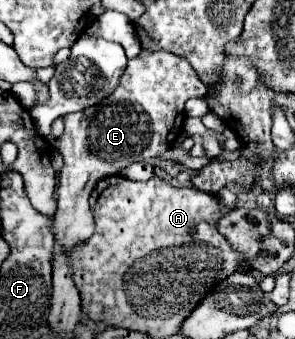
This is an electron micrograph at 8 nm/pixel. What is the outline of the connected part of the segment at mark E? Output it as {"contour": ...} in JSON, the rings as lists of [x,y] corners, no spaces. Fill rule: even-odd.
{"contour":[[[141,50],[139,56],[131,58],[127,62],[127,68],[119,80],[119,86],[111,96],[107,96],[97,106],[89,106],[81,112],[65,114],[65,130],[55,140],[55,150],[63,158],[63,168],[59,172],[59,186],[57,186],[57,212],[55,212],[55,238],[57,244],[63,246],[67,252],[83,240],[87,240],[93,234],[93,218],[89,212],[89,194],[93,192],[95,184],[111,174],[121,172],[133,162],[151,162],[159,154],[167,152],[175,138],[181,134],[183,126],[183,104],[189,98],[201,98],[207,92],[207,86],[199,80],[195,70],[191,70],[191,64],[185,58],[179,58],[171,52],[149,52]]]}

